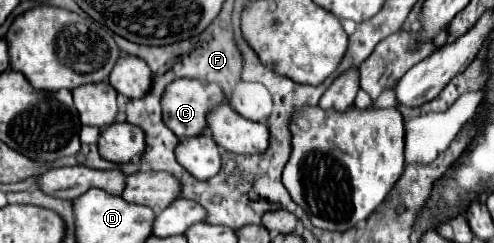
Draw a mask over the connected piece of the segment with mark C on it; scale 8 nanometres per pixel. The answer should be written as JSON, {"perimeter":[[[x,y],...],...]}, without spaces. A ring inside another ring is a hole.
{"perimeter":[[[178,78],[166,86],[160,98],[162,120],[180,140],[184,140],[188,136],[200,134],[206,128],[206,114],[212,108],[216,108],[220,102],[224,102],[224,92],[220,86],[200,82],[200,80],[190,80],[190,78]]]}

